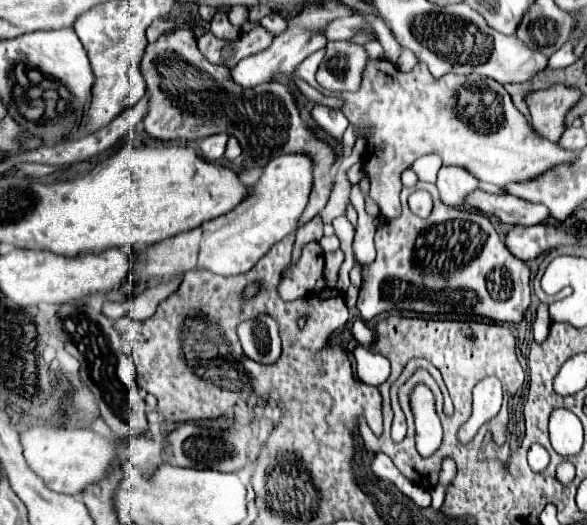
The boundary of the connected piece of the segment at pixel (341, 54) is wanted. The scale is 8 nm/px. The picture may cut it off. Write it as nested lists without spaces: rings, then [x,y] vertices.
[[[330,41],[318,69],[318,83],[330,91],[358,91],[368,61],[370,57],[362,45],[352,41]]]

